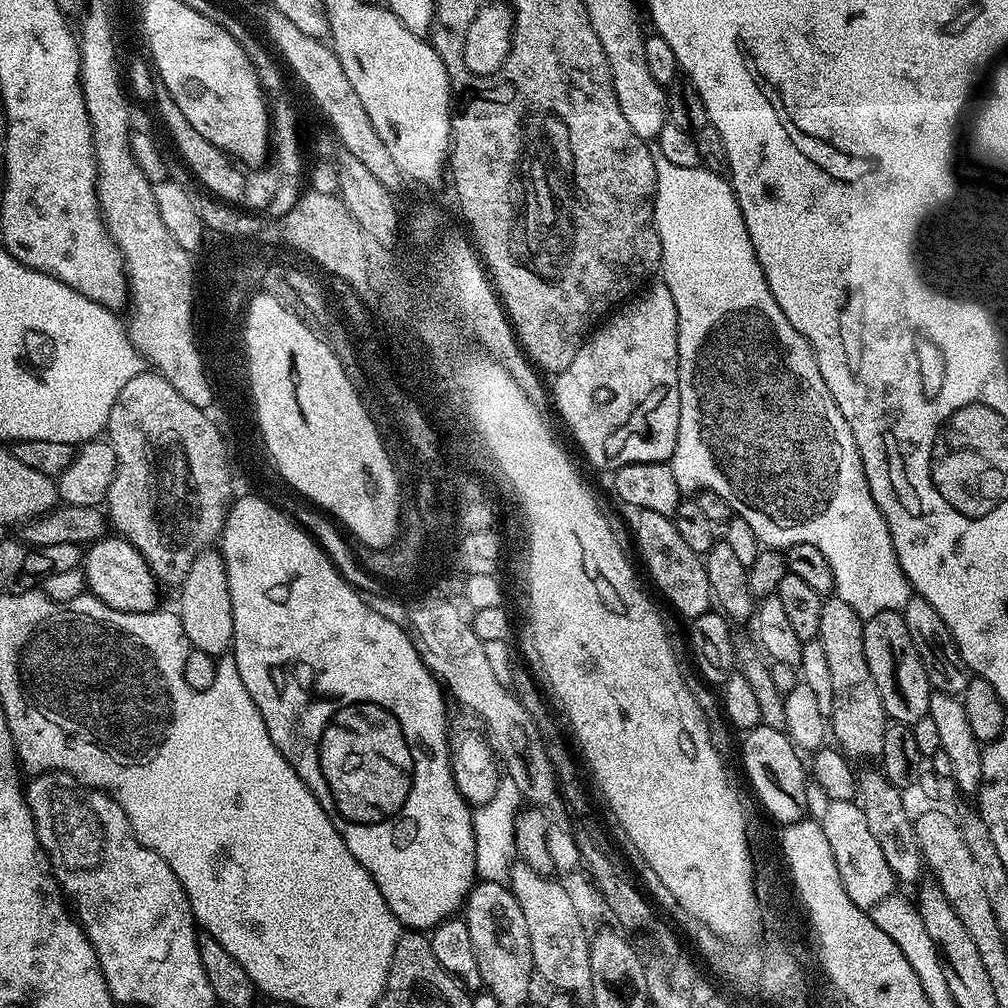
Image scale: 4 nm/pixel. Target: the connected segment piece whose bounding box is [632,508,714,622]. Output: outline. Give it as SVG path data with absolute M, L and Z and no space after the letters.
M635 509L632 520L632 536L636 539L636 548L640 551L640 560L644 563L644 568L648 571L650 579L656 583L656 588L672 603L672 608L680 616L685 616L685 621L691 622L702 614L706 614L713 607L712 587L710 578L704 569L704 561L701 553L690 550L686 546L686 541L678 534L678 526L674 526L672 517L666 514L658 514L654 510Z

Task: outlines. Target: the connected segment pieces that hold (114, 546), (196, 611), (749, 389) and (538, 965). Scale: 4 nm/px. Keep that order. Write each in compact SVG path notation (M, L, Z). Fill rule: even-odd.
M108 534L104 539L87 545L82 556L82 567L87 591L93 592L100 604L123 612L157 611L161 589L156 576L146 558L142 558L140 551L123 536Z
M216 550L198 554L183 584L179 585L178 592L180 592L178 615L189 645L217 658L225 655L232 647L234 610L230 602L228 575L223 555Z
M659 154L654 155L654 170L656 171L656 202L654 205L654 215L656 218L658 238L660 239L660 245L662 246L662 258L660 259L662 282L668 287L670 295L674 298L674 310L678 310L678 394L680 395L680 417L678 418L678 442L674 446L674 454L672 455L670 463L672 465L672 473L678 482L681 493L692 494L701 488L714 490L714 494L718 494L718 498L726 498L726 502L732 507L732 511L735 515L746 518L750 530L754 530L756 539L761 545L775 548L777 550L786 550L792 544L809 544L810 546L818 546L818 550L822 550L826 562L830 562L834 594L842 602L846 602L846 606L850 606L850 610L854 610L854 614L858 614L861 620L868 620L874 614L882 614L883 612L900 612L906 606L908 600L913 597L914 593L911 584L908 583L906 574L900 568L900 564L896 560L896 551L892 545L892 535L886 526L886 518L882 518L882 510L878 510L878 506L870 494L870 486L866 482L866 474L864 473L864 467L862 466L862 458L858 454L858 446L854 442L854 434L850 430L850 426L846 422L842 410L838 410L838 402L834 402L834 398L830 394L830 386L826 386L826 378L822 378L822 370L818 370L818 362L814 358L814 350L810 345L808 345L806 338L802 338L802 334L798 334L798 330L794 330L794 326L790 326L786 314L782 314L778 302L774 302L774 294L770 294L768 283L764 277L764 271L758 262L758 258L754 254L754 246L750 242L750 234L746 230L746 222L742 218L742 210L738 206L736 195L734 194L731 183L729 183L721 173L711 172L708 168L703 166L699 168L674 166L674 162L669 162L667 158L662 158Z
M516 862L508 875L507 887L511 888L518 906L522 906L522 915L526 917L535 975L553 984L552 988L557 992L568 992L576 998L587 997L591 993L590 932L584 928L565 885L551 879L554 879L551 875Z

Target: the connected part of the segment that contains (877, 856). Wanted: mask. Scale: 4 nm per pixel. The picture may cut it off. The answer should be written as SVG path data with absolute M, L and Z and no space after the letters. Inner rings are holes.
M831 801L826 816L819 820L826 834L826 842L830 842L830 850L834 850L834 862L838 866L838 874L842 878L842 886L846 894L850 894L850 902L854 906L871 910L882 898L893 895L898 881L886 863L878 841L870 835L870 826L866 826L866 814L859 803Z

